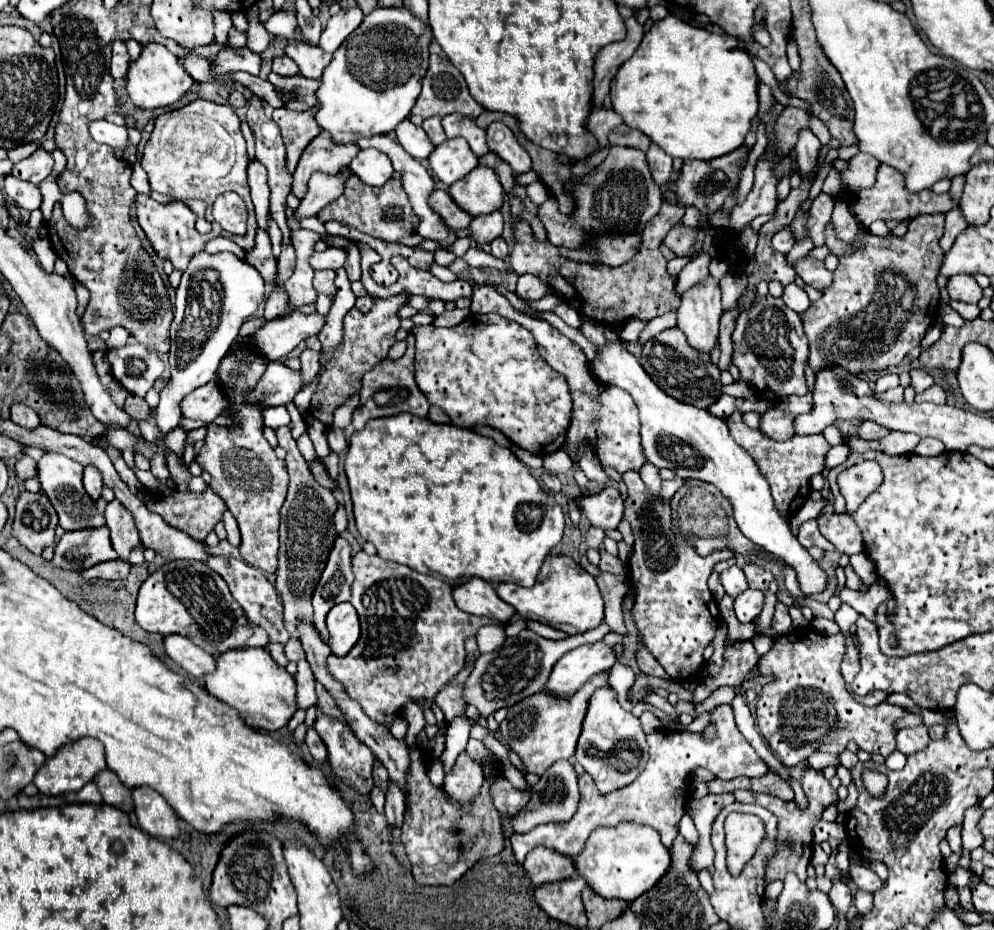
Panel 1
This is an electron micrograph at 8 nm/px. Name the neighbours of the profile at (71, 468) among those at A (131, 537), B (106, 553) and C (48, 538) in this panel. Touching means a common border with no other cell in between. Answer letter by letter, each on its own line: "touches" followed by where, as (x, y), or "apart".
A: touches (104, 518)
B: touches (85, 528)
C: touches (51, 504)

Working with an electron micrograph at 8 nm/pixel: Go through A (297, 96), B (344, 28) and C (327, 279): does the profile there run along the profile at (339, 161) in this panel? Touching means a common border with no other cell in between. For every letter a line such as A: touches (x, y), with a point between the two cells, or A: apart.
A: apart
B: touches (335, 141)
C: apart

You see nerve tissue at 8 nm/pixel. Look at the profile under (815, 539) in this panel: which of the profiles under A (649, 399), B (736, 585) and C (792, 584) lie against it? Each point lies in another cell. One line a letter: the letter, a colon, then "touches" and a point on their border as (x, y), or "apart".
A: touches (801, 544)
B: apart
C: apart

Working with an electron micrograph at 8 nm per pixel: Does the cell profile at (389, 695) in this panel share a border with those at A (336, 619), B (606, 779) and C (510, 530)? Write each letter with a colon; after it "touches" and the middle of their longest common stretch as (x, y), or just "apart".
A: touches (359, 635)
B: apart
C: touches (414, 569)

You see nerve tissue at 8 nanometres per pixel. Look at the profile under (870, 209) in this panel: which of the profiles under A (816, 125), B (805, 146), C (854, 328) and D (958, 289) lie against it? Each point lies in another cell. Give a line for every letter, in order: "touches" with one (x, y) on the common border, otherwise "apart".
A: apart
B: apart
C: touches (857, 249)
D: apart

